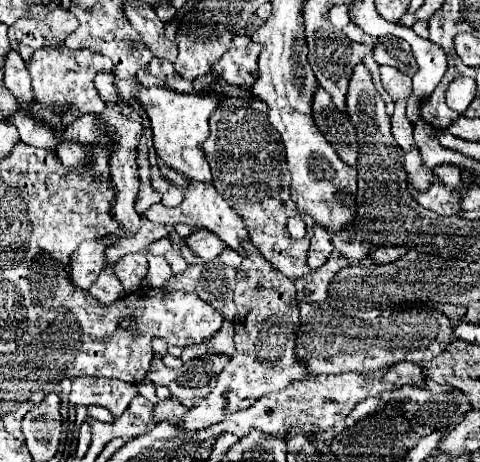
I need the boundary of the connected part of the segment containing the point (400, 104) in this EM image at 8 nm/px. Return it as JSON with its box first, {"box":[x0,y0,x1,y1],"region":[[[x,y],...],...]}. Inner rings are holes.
{"box":[391,99,413,152],"region":[[[398,99],[395,102],[395,114],[393,114],[393,118],[391,118],[391,132],[393,132],[393,136],[395,136],[395,142],[407,152],[407,150],[411,150],[411,146],[413,146],[413,126],[411,126],[411,122],[407,120],[406,115],[406,99]]]}

